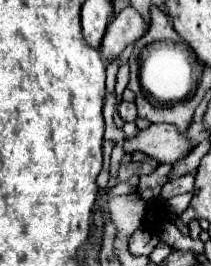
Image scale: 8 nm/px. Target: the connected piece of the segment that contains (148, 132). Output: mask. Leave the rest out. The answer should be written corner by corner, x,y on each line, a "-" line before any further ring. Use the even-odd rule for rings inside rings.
158,123
140,131
134,139
124,141
124,151
142,151
160,163
174,165
192,151
192,143
170,123

